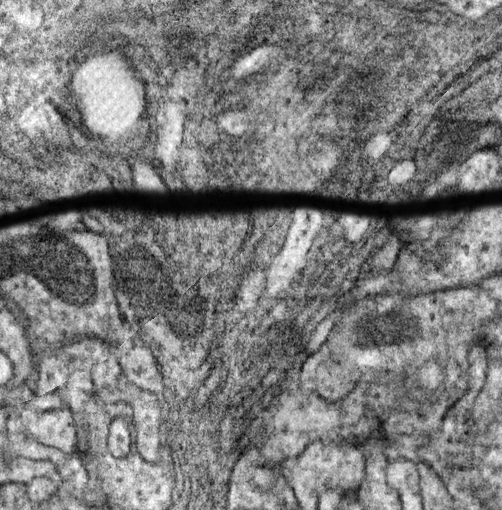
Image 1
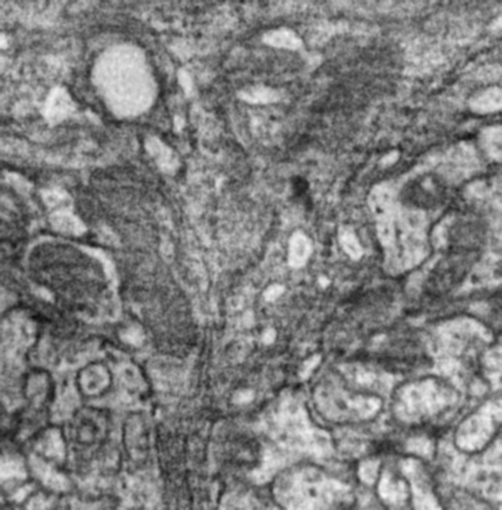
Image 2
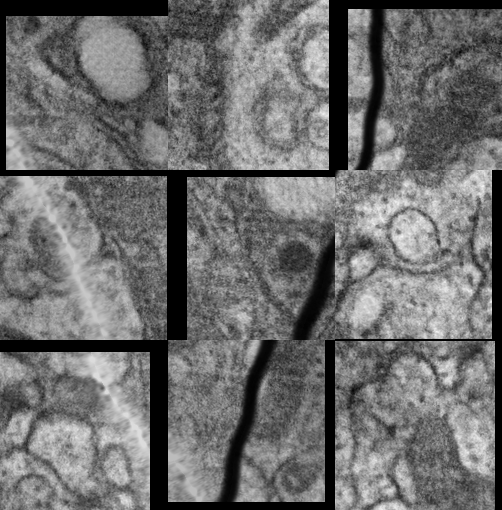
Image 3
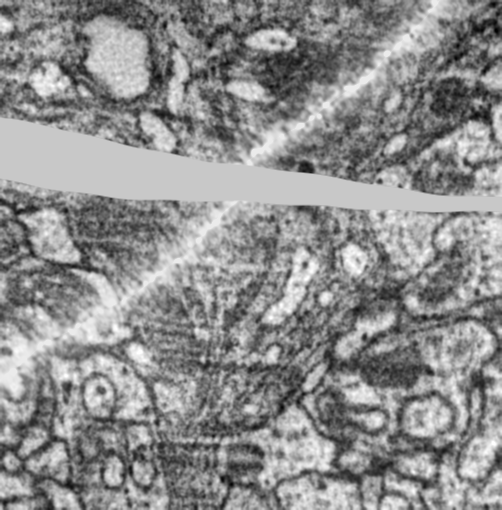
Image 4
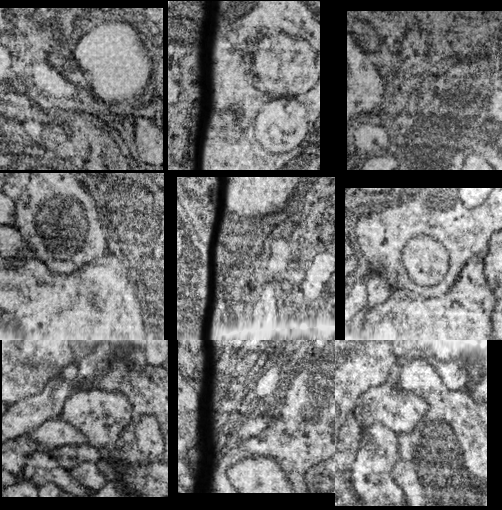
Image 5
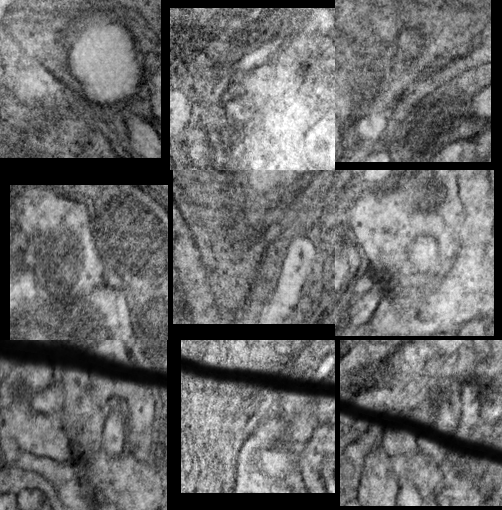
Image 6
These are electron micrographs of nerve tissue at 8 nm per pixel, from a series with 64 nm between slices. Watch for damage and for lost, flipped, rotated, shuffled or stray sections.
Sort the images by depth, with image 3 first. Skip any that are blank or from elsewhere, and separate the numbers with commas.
3, 5, 6, 1, 4, 2

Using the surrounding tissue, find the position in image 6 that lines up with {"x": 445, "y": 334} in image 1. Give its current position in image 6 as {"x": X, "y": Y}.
{"x": 438, "y": 376}

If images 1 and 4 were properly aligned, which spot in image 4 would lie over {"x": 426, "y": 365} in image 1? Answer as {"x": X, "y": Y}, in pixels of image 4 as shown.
{"x": 421, "y": 405}

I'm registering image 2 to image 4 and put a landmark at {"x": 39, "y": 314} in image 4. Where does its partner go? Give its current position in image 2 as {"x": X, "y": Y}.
{"x": 44, "y": 297}

